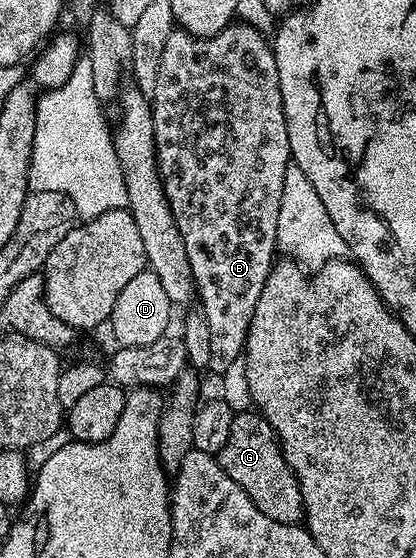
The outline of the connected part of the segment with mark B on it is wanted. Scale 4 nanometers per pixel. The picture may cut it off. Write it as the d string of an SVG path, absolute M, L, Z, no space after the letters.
M226 26L208 38L198 38L189 32L176 29L165 40L165 52L161 56L161 68L157 72L155 91L149 95L151 115L155 121L155 151L159 159L159 177L163 179L163 191L167 197L169 208L175 217L177 228L181 232L181 240L185 244L185 252L189 256L189 264L193 272L193 280L197 287L197 302L208 321L210 333L210 349L212 360L210 369L216 372L228 370L234 362L244 357L247 348L247 333L253 320L253 312L257 308L257 300L261 300L261 288L265 288L265 280L269 280L271 268L277 261L277 212L281 212L281 188L285 188L285 172L292 165L291 149L289 148L289 132L285 120L285 108L281 100L281 88L277 76L277 60L272 43L259 30L251 26Z

